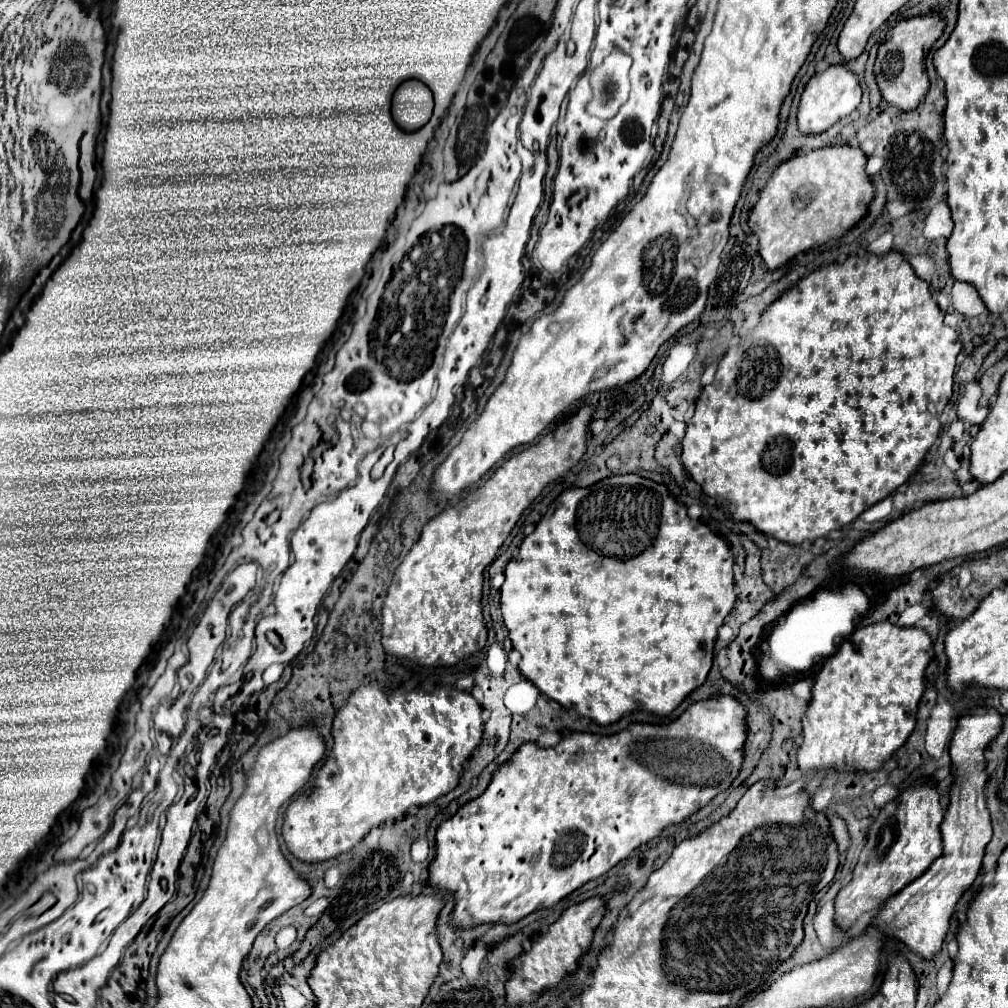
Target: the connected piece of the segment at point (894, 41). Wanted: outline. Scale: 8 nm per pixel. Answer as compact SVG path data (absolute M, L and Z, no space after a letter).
M925 15L903 19L891 29L889 37L879 45L879 53L875 59L875 79L883 101L897 107L899 111L913 111L919 105L919 101L929 91L929 79L923 65L923 57L939 39L943 27L945 23L939 15Z

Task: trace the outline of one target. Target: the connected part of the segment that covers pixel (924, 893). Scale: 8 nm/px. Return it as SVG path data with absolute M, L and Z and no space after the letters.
M977 709L959 717L955 735L949 745L955 769L955 783L949 791L949 807L941 825L943 855L935 859L921 877L917 877L901 893L897 893L897 919L891 919L891 933L881 933L901 939L911 951L919 953L925 959L933 957L941 949L955 903L959 901L963 891L975 881L985 845L991 839L991 821L983 793L987 781L983 753L987 743L999 733L999 729L1001 717L993 709Z

